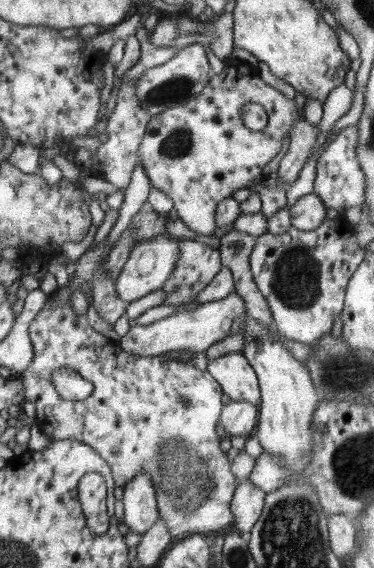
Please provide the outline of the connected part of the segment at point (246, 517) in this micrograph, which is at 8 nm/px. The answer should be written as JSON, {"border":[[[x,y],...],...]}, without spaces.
{"border":[[[238,481],[231,509],[236,515],[234,524],[241,532],[249,533],[253,525],[260,520],[260,517],[263,516],[266,500],[266,492],[258,489],[251,481]]]}

